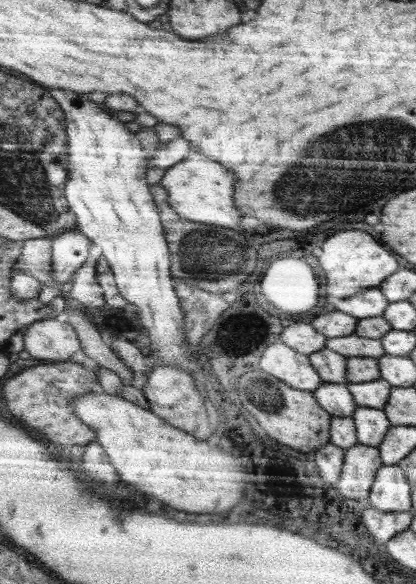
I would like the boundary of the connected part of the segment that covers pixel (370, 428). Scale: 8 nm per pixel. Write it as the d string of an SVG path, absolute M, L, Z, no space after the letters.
M358 407L352 415L359 444L378 447L392 429L388 414L382 409Z

